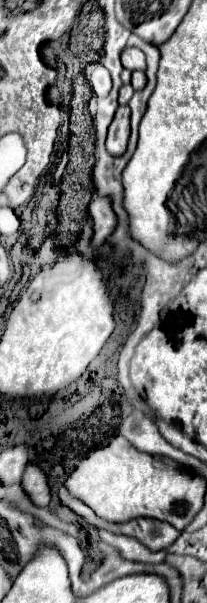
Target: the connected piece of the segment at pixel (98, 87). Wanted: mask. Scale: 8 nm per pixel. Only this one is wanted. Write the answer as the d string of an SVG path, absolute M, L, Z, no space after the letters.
M96 64L96 66L94 66L88 82L90 82L92 92L94 92L96 96L108 96L108 90L112 88L110 74L108 74L108 70L106 70L102 64Z

